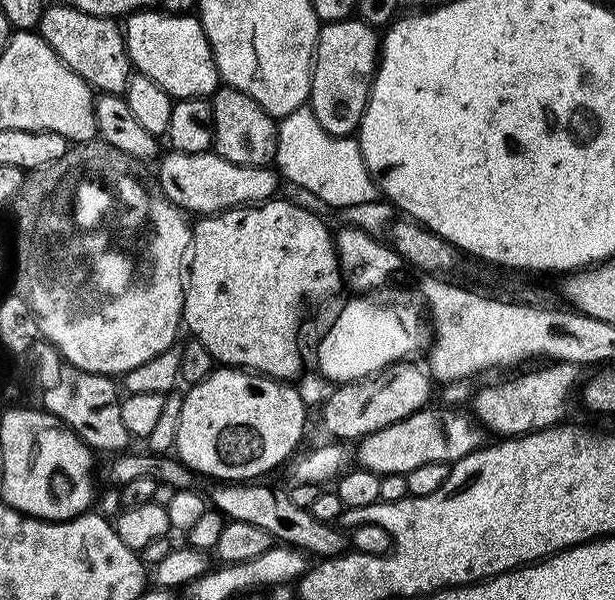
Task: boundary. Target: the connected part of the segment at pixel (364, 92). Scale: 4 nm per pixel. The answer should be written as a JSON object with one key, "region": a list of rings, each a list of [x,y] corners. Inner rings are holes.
{"region":[[[332,20],[320,27],[311,66],[309,107],[329,135],[354,137],[358,133],[371,97],[371,83],[375,80],[380,55],[380,33],[364,20]]]}

